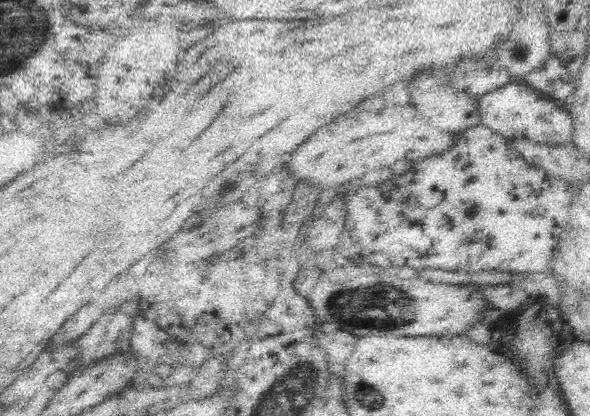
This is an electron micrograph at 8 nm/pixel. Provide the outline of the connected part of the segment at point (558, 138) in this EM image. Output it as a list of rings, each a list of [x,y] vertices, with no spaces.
[[[504,84],[486,91],[484,96],[473,98],[476,112],[484,126],[502,136],[503,139],[521,140],[539,147],[568,147],[574,145],[574,129],[564,105],[547,99],[532,90],[528,85]]]

